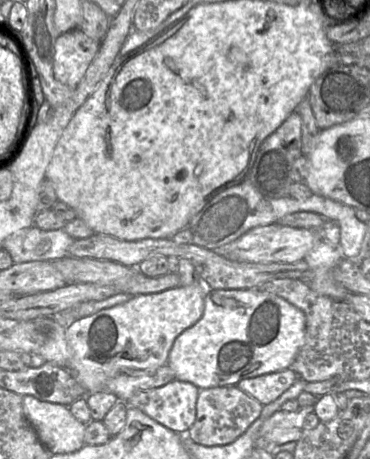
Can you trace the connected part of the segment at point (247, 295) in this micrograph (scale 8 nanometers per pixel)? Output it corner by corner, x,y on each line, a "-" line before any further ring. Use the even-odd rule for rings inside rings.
255,288
249,289
214,289
209,291
204,298
204,311
202,317
191,327
184,330
174,341
173,346
169,352
167,365
173,370
175,379
186,381
194,384
199,389
231,386
236,385
239,380
244,378
251,378
263,374
277,372
290,368
299,349
303,346
305,341
305,326
306,319
302,310
289,303
282,297
267,291
257,290

